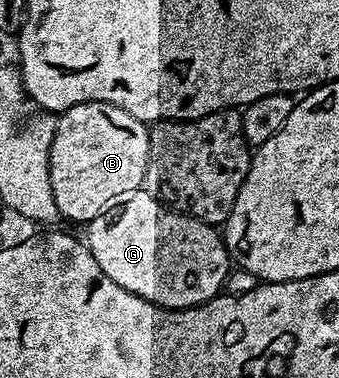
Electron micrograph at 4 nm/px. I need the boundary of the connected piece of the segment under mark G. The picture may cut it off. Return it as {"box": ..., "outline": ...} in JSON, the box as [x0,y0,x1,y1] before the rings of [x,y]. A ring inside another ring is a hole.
{"box":[84,189,231,309],"outline":[[[143,189],[132,191],[116,209],[95,217],[84,231],[84,242],[99,261],[99,269],[115,285],[159,307],[180,309],[211,301],[222,294],[231,272],[229,250],[214,224],[181,215]]]}

